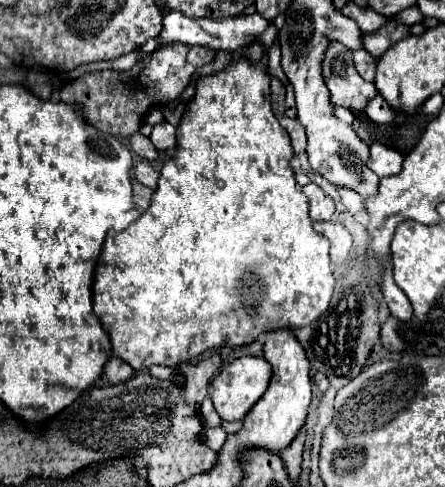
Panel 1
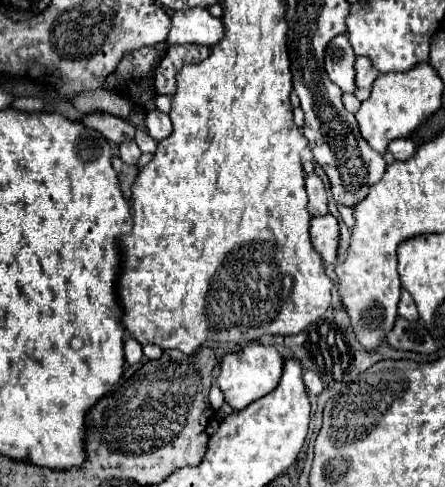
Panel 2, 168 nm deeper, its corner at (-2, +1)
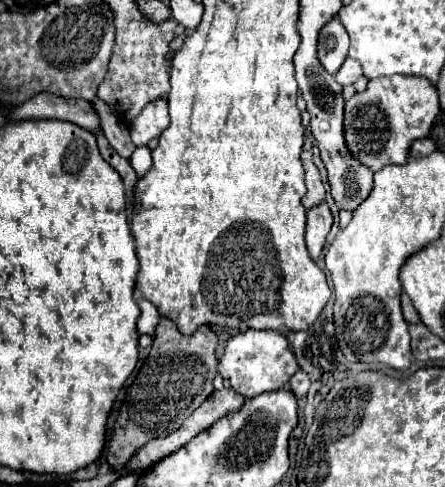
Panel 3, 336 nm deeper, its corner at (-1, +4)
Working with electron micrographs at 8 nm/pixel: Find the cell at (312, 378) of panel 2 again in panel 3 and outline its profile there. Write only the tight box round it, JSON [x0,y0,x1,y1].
[289,370,309,398]

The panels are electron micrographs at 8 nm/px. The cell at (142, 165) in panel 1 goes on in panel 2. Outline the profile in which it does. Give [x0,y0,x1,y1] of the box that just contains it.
[120,143,142,165]

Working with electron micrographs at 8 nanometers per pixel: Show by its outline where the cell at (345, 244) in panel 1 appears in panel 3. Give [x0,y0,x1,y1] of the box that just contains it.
[305,202,333,260]

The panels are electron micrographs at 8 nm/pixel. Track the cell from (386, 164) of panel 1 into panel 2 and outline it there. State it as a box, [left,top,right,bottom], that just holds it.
[388,139,416,161]

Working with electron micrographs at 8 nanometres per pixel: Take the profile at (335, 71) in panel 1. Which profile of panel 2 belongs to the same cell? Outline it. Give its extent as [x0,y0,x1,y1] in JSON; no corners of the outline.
[326,35,356,93]

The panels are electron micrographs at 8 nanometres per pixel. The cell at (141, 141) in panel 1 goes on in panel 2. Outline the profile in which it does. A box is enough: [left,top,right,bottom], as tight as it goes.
[82,113,136,145]

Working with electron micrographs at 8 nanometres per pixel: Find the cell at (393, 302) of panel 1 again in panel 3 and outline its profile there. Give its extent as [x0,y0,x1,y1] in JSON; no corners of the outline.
[401,294,421,324]

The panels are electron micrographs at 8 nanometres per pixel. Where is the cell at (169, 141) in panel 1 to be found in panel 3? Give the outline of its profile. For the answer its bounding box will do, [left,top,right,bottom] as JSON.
[129,98,169,146]

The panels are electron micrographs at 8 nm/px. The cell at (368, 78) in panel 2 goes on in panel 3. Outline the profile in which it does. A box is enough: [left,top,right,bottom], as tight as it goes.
[335,60,363,86]

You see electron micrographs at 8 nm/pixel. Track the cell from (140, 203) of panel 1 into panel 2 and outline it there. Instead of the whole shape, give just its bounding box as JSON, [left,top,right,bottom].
[112,153,138,199]

